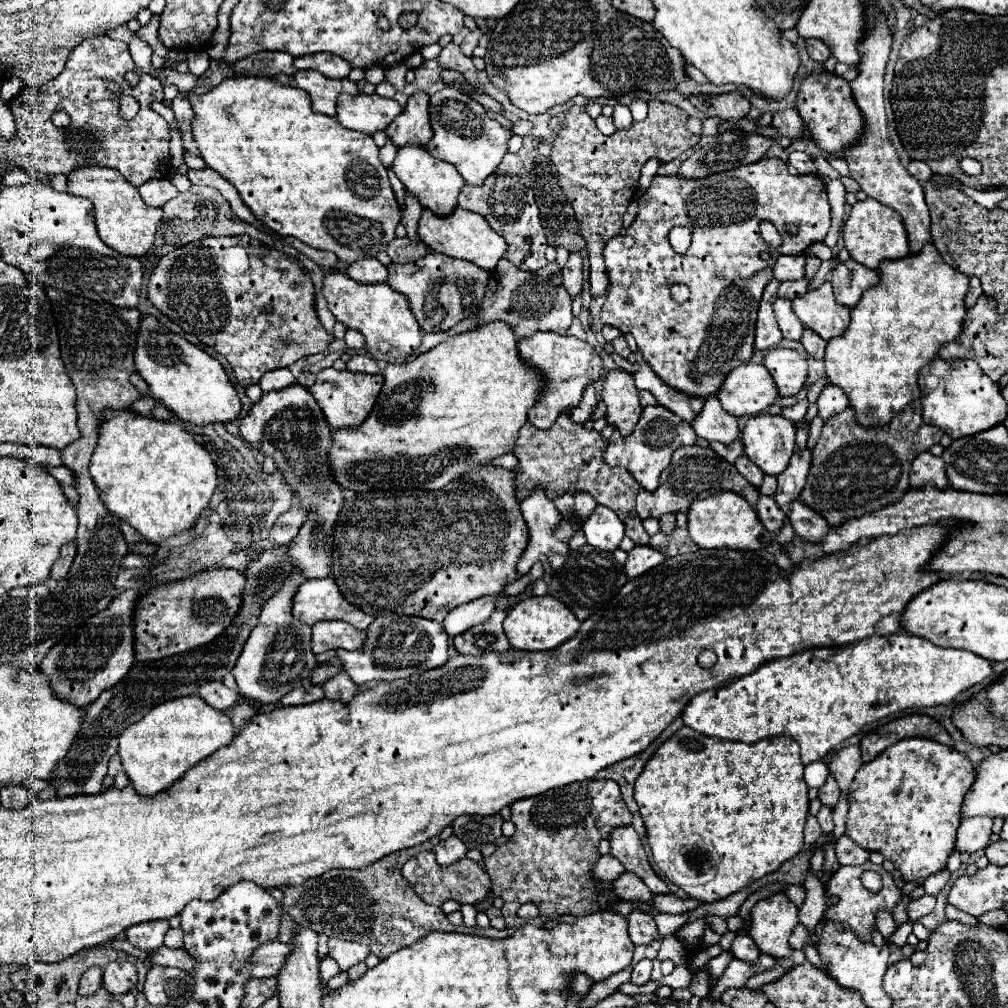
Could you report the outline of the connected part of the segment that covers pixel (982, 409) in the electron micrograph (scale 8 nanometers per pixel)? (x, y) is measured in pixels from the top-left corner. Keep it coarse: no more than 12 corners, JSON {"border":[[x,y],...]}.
{"border":[[974,361],[920,371],[922,417],[952,439],[1002,423],[1000,387]]}

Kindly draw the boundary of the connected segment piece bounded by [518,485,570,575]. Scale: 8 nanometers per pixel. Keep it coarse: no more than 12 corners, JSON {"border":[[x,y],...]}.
{"border":[[540,485],[520,501],[530,529],[518,561],[524,575],[540,557],[568,555],[552,537],[560,513]]}

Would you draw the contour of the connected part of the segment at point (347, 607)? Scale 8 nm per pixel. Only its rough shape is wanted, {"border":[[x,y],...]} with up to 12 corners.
{"border":[[334,577],[304,581],[292,613],[308,625],[340,619],[360,631],[374,621],[340,595]]}

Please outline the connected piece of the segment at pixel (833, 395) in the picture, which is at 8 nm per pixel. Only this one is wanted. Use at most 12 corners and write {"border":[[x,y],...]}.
{"border":[[826,385],[816,401],[818,417],[832,419],[848,407],[840,387]]}

